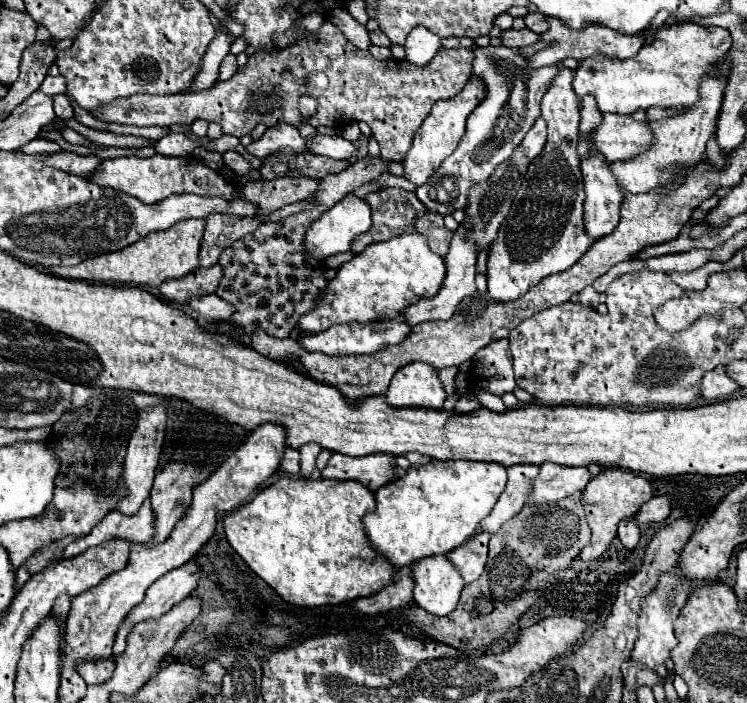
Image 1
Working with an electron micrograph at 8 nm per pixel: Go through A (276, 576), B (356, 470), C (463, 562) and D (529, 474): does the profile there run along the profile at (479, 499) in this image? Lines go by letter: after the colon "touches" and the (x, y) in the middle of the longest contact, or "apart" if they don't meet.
A: touches (367, 537)
B: touches (383, 485)
C: touches (459, 545)
D: touches (496, 500)

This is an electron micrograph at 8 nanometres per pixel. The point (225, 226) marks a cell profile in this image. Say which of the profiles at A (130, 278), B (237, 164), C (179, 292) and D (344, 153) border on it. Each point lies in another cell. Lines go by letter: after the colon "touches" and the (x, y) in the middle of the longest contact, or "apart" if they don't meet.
A: touches (200, 243)
B: apart
C: touches (208, 267)
D: apart

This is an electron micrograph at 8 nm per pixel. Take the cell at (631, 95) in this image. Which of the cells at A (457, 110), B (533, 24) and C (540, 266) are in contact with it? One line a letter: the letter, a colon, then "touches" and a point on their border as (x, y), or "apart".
A: apart
B: apart
C: touches (574, 91)

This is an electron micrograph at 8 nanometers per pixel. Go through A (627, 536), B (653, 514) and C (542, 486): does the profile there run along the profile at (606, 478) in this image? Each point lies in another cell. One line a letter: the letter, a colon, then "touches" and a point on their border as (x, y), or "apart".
A: touches (618, 524)
B: touches (641, 505)
C: touches (586, 486)

